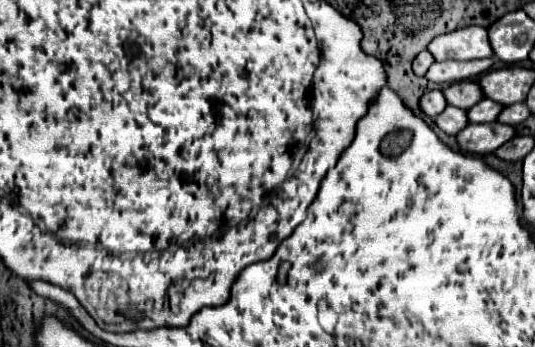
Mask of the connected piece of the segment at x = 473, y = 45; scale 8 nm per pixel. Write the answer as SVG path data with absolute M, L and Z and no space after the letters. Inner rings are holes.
M465 27L447 35L439 35L429 43L427 49L435 55L435 61L467 61L495 57L485 27Z

